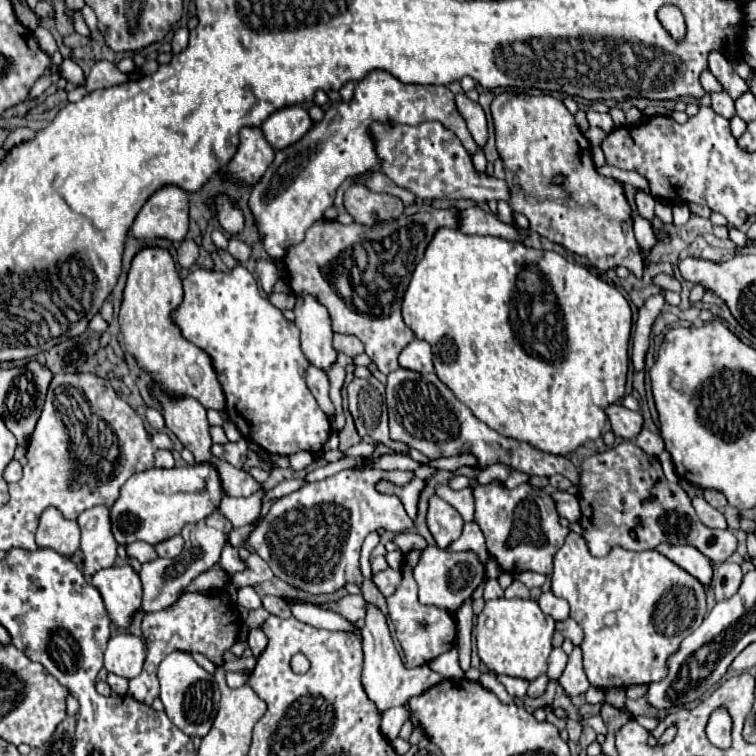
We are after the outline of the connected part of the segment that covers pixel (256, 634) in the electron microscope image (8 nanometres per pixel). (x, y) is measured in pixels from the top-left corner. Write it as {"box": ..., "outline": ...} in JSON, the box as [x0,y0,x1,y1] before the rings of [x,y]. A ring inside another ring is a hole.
{"box":[247,628,268,658],"outline":[[[260,628],[251,629],[247,640],[248,644],[250,644],[250,650],[254,652],[254,658],[258,658],[264,652],[264,648],[268,646],[268,636]]]}

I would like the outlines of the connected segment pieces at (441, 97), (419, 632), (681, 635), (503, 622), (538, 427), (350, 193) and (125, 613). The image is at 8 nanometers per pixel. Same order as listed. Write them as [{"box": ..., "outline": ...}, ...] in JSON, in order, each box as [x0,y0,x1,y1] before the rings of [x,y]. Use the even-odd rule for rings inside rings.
[{"box":[250,70,478,260],"outline":[[[384,70],[368,72],[360,82],[356,82],[352,100],[328,104],[326,114],[318,124],[314,124],[296,144],[276,152],[272,166],[254,186],[250,210],[262,234],[262,244],[274,260],[284,258],[288,248],[296,246],[304,238],[304,232],[322,218],[324,210],[332,206],[338,186],[348,176],[364,174],[382,162],[370,134],[374,120],[380,124],[410,126],[436,120],[460,138],[470,156],[478,152],[478,144],[472,140],[464,118],[456,110],[454,94],[446,86],[404,84]]]},{"box":[386,562,456,668],"outline":[[[406,562],[404,570],[402,570],[402,582],[400,582],[398,590],[392,596],[386,598],[390,620],[396,626],[396,638],[400,640],[400,646],[404,650],[408,668],[428,664],[436,656],[448,652],[454,646],[454,640],[456,640],[456,620],[454,620],[454,616],[450,612],[438,608],[438,606],[422,606],[418,602],[418,588],[416,588],[416,580],[412,578],[414,568],[416,568],[416,562]],[[420,622],[426,622],[428,628],[420,628]]]},{"box":[552,532,706,690],"outline":[[[574,532],[568,534],[564,546],[554,554],[552,592],[570,604],[570,618],[574,618],[584,630],[584,642],[580,646],[584,654],[584,672],[590,684],[600,690],[664,680],[668,676],[668,658],[678,652],[682,640],[702,624],[706,614],[704,586],[660,552],[614,548],[608,556],[596,558],[588,552],[584,538]]]},{"box":[478,598,554,680],"outline":[[[498,598],[498,600],[488,600],[482,614],[478,616],[478,656],[480,660],[490,668],[494,674],[506,674],[506,676],[516,676],[524,680],[534,680],[536,676],[546,672],[546,660],[552,652],[552,634],[554,634],[554,620],[550,616],[544,616],[536,600],[520,600],[520,598]]]},{"box":[402,228,632,456],"outline":[[[438,228],[432,242],[426,248],[424,258],[414,268],[408,290],[402,300],[402,316],[406,326],[410,326],[420,340],[426,340],[432,346],[432,354],[436,358],[434,368],[438,378],[454,392],[454,396],[462,404],[466,404],[472,410],[472,414],[478,420],[482,420],[502,436],[524,440],[540,448],[542,452],[566,456],[574,452],[578,446],[582,446],[584,442],[600,438],[602,428],[606,424],[606,408],[624,396],[626,372],[630,363],[628,351],[630,328],[632,328],[630,304],[626,302],[626,298],[620,294],[618,288],[606,284],[598,276],[590,274],[586,268],[578,264],[570,264],[558,252],[540,252],[534,248],[526,248],[520,242],[508,242],[494,236],[468,236],[452,228]]]},{"box":[344,184,402,226],"outline":[[[352,184],[344,194],[344,206],[358,224],[372,226],[382,220],[392,220],[402,212],[402,200],[390,194],[378,194],[364,184]]]},{"box":[90,564,142,628],"outline":[[[130,564],[110,566],[90,576],[90,584],[100,592],[112,624],[116,628],[128,626],[142,600],[142,584],[138,572],[134,572]]]}]

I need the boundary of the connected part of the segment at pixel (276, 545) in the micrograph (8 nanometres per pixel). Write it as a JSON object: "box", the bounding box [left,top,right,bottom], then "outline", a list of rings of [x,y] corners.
{"box":[246,466,414,594],"outline":[[[358,466],[352,470],[350,468],[342,470],[320,482],[312,482],[312,484],[280,498],[278,502],[274,502],[268,516],[258,522],[256,530],[250,534],[246,544],[252,546],[270,564],[272,572],[278,578],[282,578],[290,586],[302,588],[310,594],[332,594],[334,590],[340,590],[346,582],[362,584],[358,558],[360,558],[360,548],[362,548],[364,538],[372,530],[384,528],[390,532],[404,532],[404,530],[412,528],[412,524],[414,524],[410,520],[410,516],[406,514],[404,504],[400,502],[398,496],[380,496],[380,492],[376,492],[374,486],[380,478],[390,480],[396,486],[406,486],[414,478],[414,472],[408,472],[408,470],[386,472],[386,470],[378,470],[378,468]]]}

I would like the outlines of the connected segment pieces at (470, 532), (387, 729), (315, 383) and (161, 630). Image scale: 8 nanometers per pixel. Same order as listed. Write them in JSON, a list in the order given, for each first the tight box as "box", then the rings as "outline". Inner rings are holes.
[{"box":[448,520,488,562],"outline":[[[472,520],[472,522],[466,522],[464,524],[464,532],[462,536],[452,544],[448,546],[448,550],[472,550],[480,556],[480,560],[486,562],[486,556],[488,556],[488,550],[486,550],[486,544],[484,544],[484,536],[482,536],[482,530],[480,526]]]},{"box":[382,706,414,740],"outline":[[[396,706],[396,708],[390,708],[382,714],[382,732],[394,740],[398,734],[400,734],[400,728],[402,724],[410,720],[414,722],[414,716],[412,716],[412,710],[408,706]]]},{"box":[306,364,334,416],"outline":[[[310,364],[308,370],[306,370],[306,384],[308,384],[310,392],[314,394],[318,406],[328,416],[332,416],[334,414],[334,406],[332,406],[332,402],[328,398],[328,376],[326,376],[326,372],[322,368],[316,368],[316,366]]]},{"box":[128,592,240,704],"outline":[[[184,592],[170,608],[146,614],[146,618],[142,620],[142,636],[146,640],[148,652],[142,674],[130,680],[128,696],[144,704],[152,704],[152,700],[158,696],[158,678],[156,678],[158,664],[168,652],[174,652],[178,648],[184,648],[186,652],[204,654],[216,666],[222,666],[224,664],[222,654],[236,644],[238,634],[240,634],[240,620],[234,614],[234,608],[228,602],[224,602],[220,594],[208,596],[202,592]]]}]

